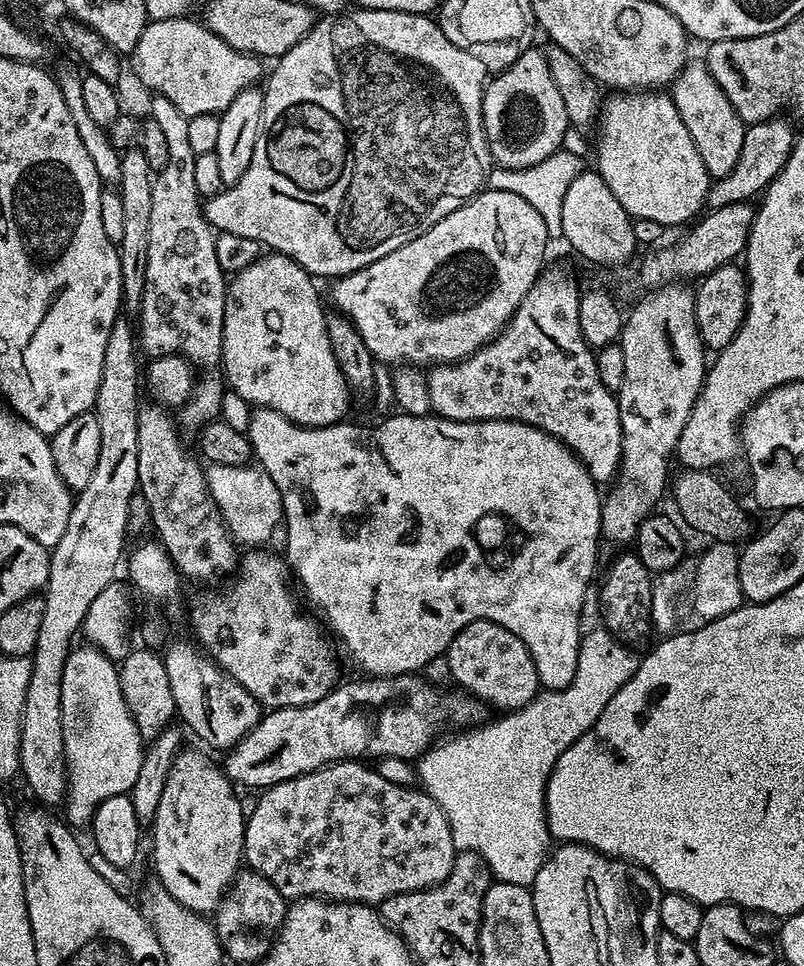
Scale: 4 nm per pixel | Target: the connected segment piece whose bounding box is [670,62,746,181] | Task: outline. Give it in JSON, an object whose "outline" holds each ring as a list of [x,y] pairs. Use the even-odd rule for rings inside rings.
{"outline":[[[685,63],[670,85],[670,95],[686,130],[690,130],[690,138],[694,138],[694,146],[698,148],[702,166],[706,166],[709,177],[717,181],[730,174],[730,170],[734,170],[734,162],[738,162],[738,154],[742,151],[746,125],[734,106],[730,106],[730,98],[726,98],[718,82],[714,82],[707,63]]]}

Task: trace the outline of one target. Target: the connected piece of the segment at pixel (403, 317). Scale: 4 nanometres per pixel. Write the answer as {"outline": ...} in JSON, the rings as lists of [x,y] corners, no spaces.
{"outline":[[[498,189],[481,190],[458,210],[454,210],[454,214],[446,214],[446,218],[442,218],[442,222],[430,226],[430,230],[426,230],[426,234],[406,242],[406,246],[398,246],[398,250],[386,254],[386,258],[378,258],[378,262],[374,262],[368,268],[352,272],[349,276],[339,277],[333,283],[336,285],[332,288],[332,300],[336,303],[335,307],[351,320],[352,325],[358,330],[358,334],[362,334],[362,342],[366,342],[366,346],[372,351],[372,355],[377,361],[385,360],[388,364],[394,364],[393,366],[400,363],[408,366],[455,364],[458,360],[473,356],[489,340],[495,340],[497,334],[504,329],[504,325],[508,323],[508,319],[514,314],[514,310],[520,305],[522,298],[526,298],[530,286],[534,284],[545,267],[544,251],[547,250],[548,245],[550,245],[550,239],[546,223],[543,221],[542,215],[538,214],[534,206],[530,206],[525,198]]]}

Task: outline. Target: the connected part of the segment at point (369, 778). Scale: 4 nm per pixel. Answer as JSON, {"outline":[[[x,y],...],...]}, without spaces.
{"outline":[[[341,762],[339,764],[330,764],[327,768],[320,768],[317,772],[311,772],[305,776],[299,776],[298,779],[292,781],[291,784],[275,784],[272,788],[267,789],[267,792],[263,795],[265,796],[256,806],[256,809],[251,809],[250,815],[246,820],[246,827],[244,830],[244,851],[246,853],[246,864],[251,871],[262,874],[264,877],[270,881],[270,883],[277,888],[280,893],[282,893],[285,898],[289,901],[302,900],[305,896],[318,896],[325,900],[347,900],[353,904],[371,904],[373,906],[379,906],[379,904],[386,898],[390,898],[394,894],[402,894],[403,892],[417,892],[423,888],[432,888],[436,884],[441,884],[441,882],[448,877],[450,870],[454,866],[458,855],[458,849],[454,846],[454,838],[452,837],[452,831],[448,825],[448,820],[444,816],[444,812],[438,805],[435,804],[431,799],[428,798],[427,793],[417,790],[411,787],[404,787],[402,785],[394,785],[392,782],[386,782],[386,778],[382,778],[382,774],[378,770],[370,769],[371,767],[365,766],[360,762]]]}

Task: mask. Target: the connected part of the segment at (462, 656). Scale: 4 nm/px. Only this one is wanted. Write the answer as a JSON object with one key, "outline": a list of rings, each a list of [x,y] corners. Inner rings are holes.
{"outline":[[[479,620],[470,626],[463,628],[450,642],[447,653],[448,665],[452,671],[451,679],[457,680],[459,687],[467,692],[469,696],[476,697],[485,705],[493,704],[496,708],[512,708],[508,710],[519,710],[528,707],[533,700],[537,699],[541,691],[538,670],[532,661],[532,655],[526,650],[523,642],[514,638],[505,628],[490,622]]]}

